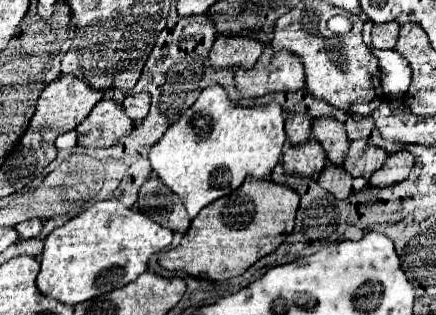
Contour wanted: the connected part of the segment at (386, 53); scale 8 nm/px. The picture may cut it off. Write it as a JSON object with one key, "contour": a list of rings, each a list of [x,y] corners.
{"contour":[[[365,23],[363,26],[363,41],[375,53],[381,65],[381,79],[383,79],[383,91],[389,99],[401,99],[411,83],[411,67],[405,57],[401,57],[394,50],[375,49],[371,43],[371,30],[373,23]]]}

